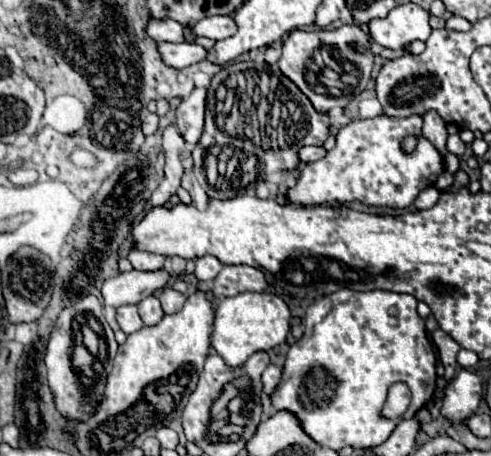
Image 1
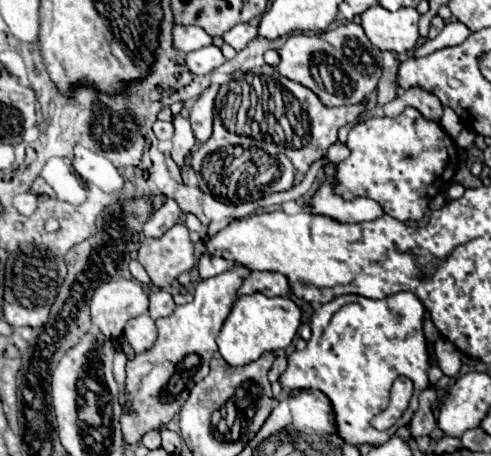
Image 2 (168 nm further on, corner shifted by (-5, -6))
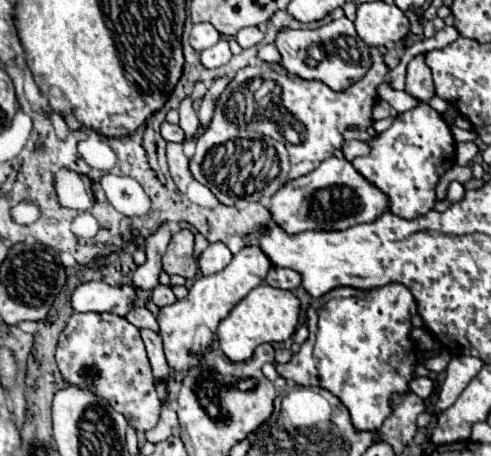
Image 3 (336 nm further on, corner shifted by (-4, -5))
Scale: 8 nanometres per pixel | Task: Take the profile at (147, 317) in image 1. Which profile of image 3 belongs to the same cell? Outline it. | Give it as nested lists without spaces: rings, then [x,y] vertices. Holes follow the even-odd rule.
[[[157,285],[153,289],[153,303],[157,307],[165,307],[165,305],[173,305],[177,299],[173,295],[173,291],[169,287],[163,287],[163,285]]]

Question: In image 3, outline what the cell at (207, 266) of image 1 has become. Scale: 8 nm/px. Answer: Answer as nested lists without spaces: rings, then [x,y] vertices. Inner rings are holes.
[[[209,243],[209,247],[199,255],[199,269],[203,275],[213,275],[231,263],[231,251],[225,243]]]

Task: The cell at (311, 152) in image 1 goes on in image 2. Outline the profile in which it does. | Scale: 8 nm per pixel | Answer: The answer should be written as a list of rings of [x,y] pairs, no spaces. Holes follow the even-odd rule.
[[[336,142],[336,144],[334,144],[334,146],[330,146],[330,150],[326,152],[326,158],[328,158],[330,162],[334,162],[334,164],[338,164],[338,162],[346,160],[348,156],[350,156],[348,146],[346,146],[346,144],[342,144],[342,142]]]

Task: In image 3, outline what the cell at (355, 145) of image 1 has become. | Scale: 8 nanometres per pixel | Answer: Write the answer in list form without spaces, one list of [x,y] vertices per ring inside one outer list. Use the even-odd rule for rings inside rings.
[[[427,103],[399,113],[391,127],[367,139],[369,155],[355,157],[353,167],[389,197],[389,211],[401,219],[417,219],[435,207],[435,185],[455,161],[455,139],[441,113]]]

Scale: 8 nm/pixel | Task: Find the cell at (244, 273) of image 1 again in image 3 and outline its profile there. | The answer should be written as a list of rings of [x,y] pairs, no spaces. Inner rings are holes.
[[[271,267],[269,273],[267,273],[267,277],[265,277],[265,283],[271,285],[271,287],[293,291],[293,289],[297,289],[301,285],[301,277],[299,277],[299,273],[291,271],[291,269]]]

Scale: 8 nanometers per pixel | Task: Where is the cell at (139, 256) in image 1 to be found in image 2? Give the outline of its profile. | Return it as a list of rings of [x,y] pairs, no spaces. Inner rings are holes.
[[[176,224],[158,240],[144,240],[138,250],[138,262],[146,268],[158,288],[168,288],[182,272],[196,264],[194,242],[184,224]]]

